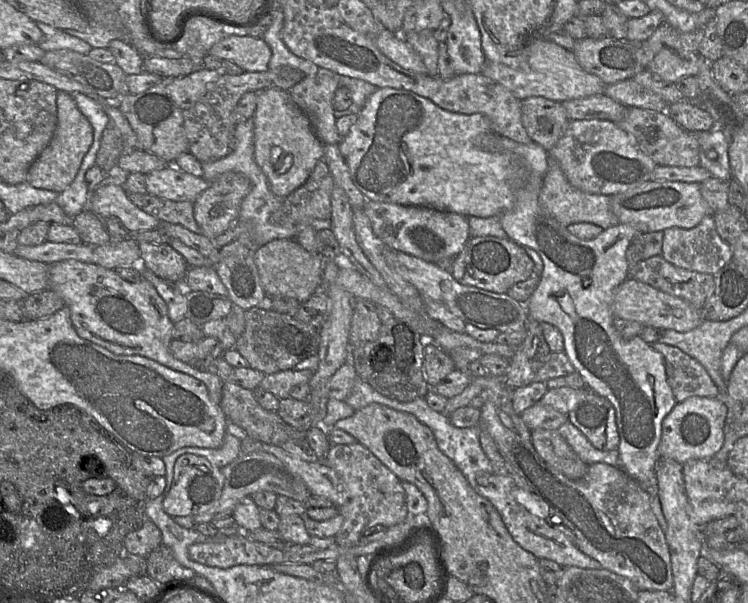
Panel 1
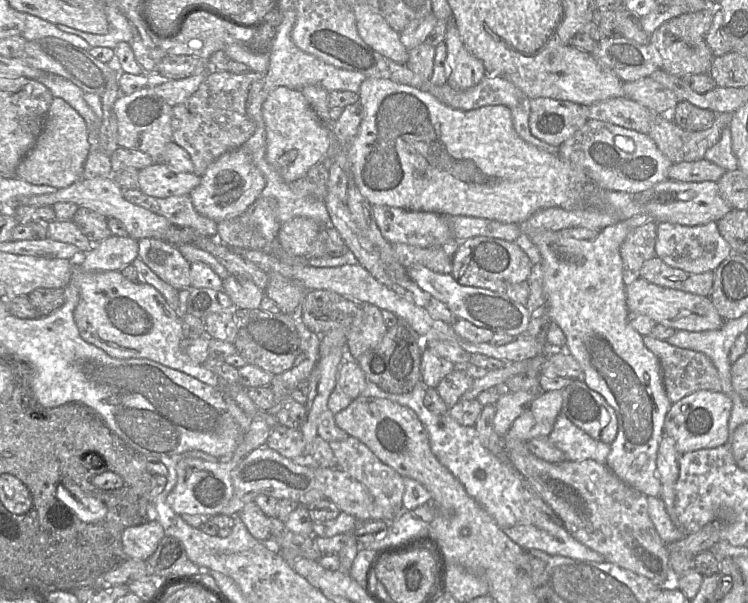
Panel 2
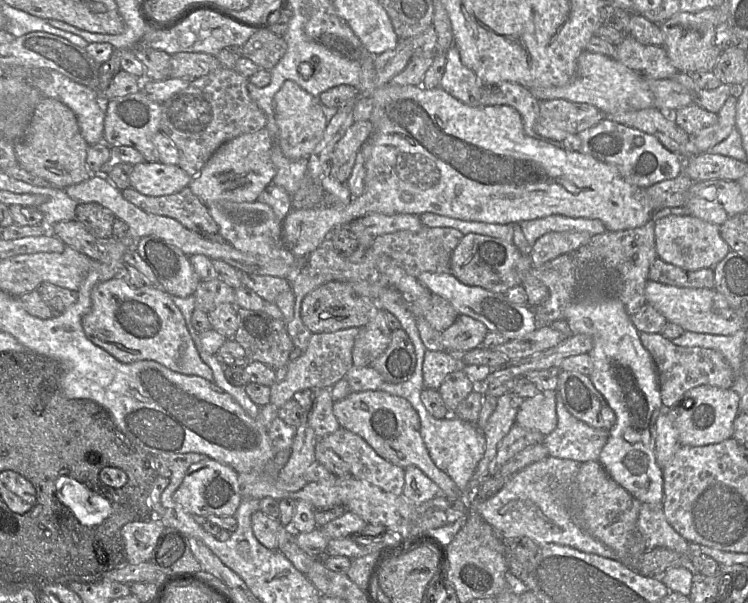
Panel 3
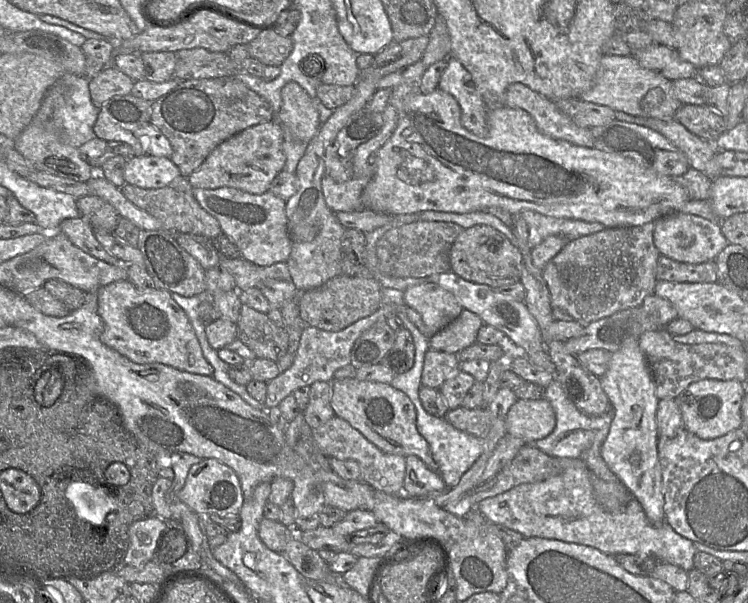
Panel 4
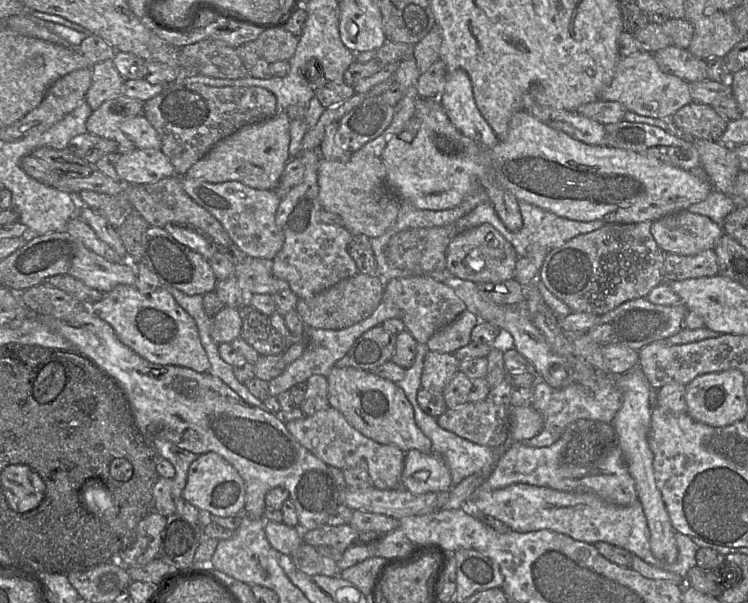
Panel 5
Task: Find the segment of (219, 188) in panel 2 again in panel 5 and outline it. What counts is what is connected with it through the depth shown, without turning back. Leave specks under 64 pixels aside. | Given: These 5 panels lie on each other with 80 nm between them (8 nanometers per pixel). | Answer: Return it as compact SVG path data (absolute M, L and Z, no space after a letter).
M282 111L265 121L240 128L216 143L185 176L214 184L237 181L257 190L276 190L290 160L290 122L287 112Z

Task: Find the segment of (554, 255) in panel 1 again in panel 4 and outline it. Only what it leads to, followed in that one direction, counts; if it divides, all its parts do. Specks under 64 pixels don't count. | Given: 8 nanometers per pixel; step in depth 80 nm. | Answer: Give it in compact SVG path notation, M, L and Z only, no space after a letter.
M628 338L612 353L608 369L600 377L600 382L614 410L609 434L601 447L601 457L619 481L640 502L649 521L659 526L666 522L657 449L656 412L659 399L639 340Z

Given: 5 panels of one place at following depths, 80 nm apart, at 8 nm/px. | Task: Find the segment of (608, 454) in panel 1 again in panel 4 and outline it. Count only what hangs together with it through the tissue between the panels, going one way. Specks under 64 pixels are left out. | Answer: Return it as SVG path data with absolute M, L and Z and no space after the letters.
M556 379L547 387L552 387L549 392L548 402L554 409L556 426L551 434L535 441L533 445L549 456L576 459L582 459L582 455L592 446L599 446L601 448L609 434L614 410L611 408L600 416L585 415L577 409Z

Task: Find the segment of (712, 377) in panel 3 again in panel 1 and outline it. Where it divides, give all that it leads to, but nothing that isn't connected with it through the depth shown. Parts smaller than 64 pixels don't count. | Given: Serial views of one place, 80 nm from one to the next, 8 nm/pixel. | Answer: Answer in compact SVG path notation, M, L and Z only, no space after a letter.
M659 342L651 346L664 358L667 381L677 403L690 397L720 397L716 384L696 359L674 346Z

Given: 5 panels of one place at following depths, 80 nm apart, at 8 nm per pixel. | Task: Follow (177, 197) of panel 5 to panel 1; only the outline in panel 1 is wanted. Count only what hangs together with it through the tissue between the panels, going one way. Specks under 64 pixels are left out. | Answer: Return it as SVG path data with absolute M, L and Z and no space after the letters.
M129 193L128 199L139 209L153 216L161 223L177 224L195 234L201 234L201 229L194 217L192 202L171 201L148 193Z

